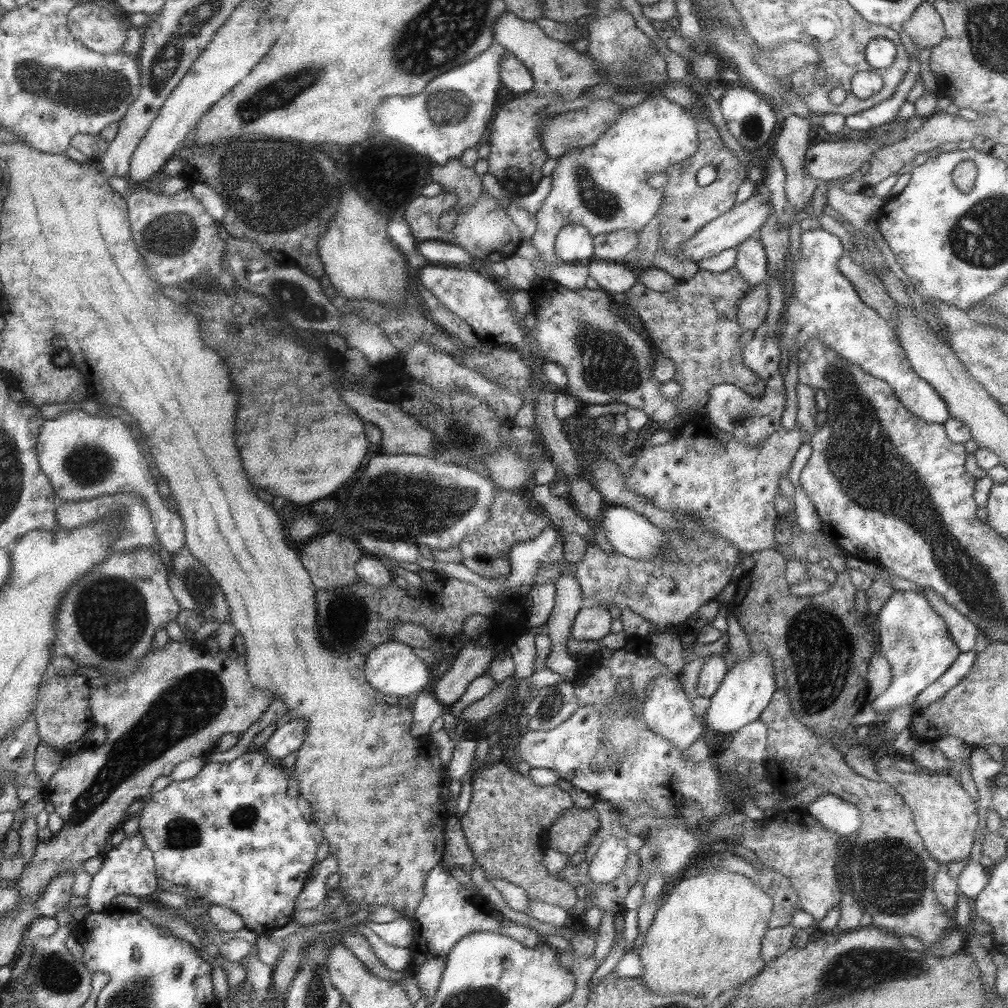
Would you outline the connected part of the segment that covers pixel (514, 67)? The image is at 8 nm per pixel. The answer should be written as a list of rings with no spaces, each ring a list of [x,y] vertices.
[[[506,51],[506,55],[499,58],[497,70],[501,86],[509,89],[514,96],[531,91],[533,82],[529,72],[511,53]]]

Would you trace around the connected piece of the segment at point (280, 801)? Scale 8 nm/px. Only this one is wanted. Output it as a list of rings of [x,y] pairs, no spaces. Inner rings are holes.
[[[250,747],[229,762],[205,763],[194,777],[182,781],[171,780],[164,789],[153,793],[150,800],[143,803],[136,815],[139,836],[143,838],[144,852],[152,855],[156,878],[193,890],[207,904],[222,906],[236,912],[240,916],[244,928],[255,932],[256,935],[268,936],[273,930],[285,926],[292,920],[296,896],[301,892],[305,881],[308,880],[308,870],[313,866],[318,841],[315,828],[309,823],[307,817],[302,816],[297,809],[296,797],[289,798],[285,794],[289,776],[290,773],[279,762],[269,760],[261,748]]]

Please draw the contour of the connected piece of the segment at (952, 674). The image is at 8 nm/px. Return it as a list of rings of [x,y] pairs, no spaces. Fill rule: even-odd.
[[[983,637],[976,639],[976,644],[971,650],[964,653],[959,653],[957,658],[953,661],[953,664],[937,678],[932,684],[929,684],[925,690],[921,690],[912,704],[910,705],[911,710],[914,712],[918,708],[923,708],[925,705],[935,702],[935,700],[943,697],[945,693],[951,691],[953,686],[957,683],[961,683],[961,680],[967,676],[967,673],[971,670],[975,657],[979,651],[984,649]]]

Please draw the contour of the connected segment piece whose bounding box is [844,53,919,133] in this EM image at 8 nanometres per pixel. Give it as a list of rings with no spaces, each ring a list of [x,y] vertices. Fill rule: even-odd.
[[[917,53],[915,58],[908,58],[907,71],[901,78],[901,83],[893,90],[893,95],[879,102],[879,104],[875,104],[872,108],[845,116],[845,130],[871,131],[874,133],[874,130],[881,128],[881,126],[887,126],[887,124],[892,126],[892,122],[895,122],[895,114],[899,112],[899,108],[906,101],[909,90],[915,84],[916,77],[919,76],[919,64],[916,55]]]

